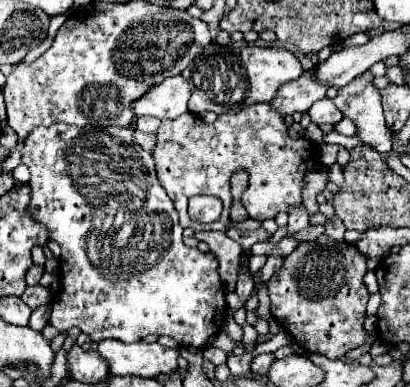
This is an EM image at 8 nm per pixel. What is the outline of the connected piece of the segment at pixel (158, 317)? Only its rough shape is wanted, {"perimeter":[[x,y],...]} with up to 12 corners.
{"perimeter":[[35,127],[49,323],[205,347],[225,289],[133,127]]}

